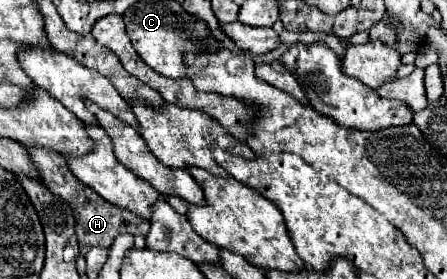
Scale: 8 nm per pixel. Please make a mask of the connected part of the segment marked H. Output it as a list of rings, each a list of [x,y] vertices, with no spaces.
[[[27,148],[27,152],[31,154],[37,170],[39,170],[39,176],[43,180],[43,184],[55,194],[59,196],[63,202],[67,202],[75,214],[75,234],[79,238],[79,248],[81,248],[81,254],[85,256],[89,248],[93,246],[101,246],[101,248],[111,248],[113,240],[119,236],[119,234],[141,234],[141,236],[147,236],[149,232],[149,222],[135,216],[133,212],[127,212],[127,210],[121,210],[121,208],[115,208],[113,204],[109,204],[107,200],[103,200],[99,194],[95,194],[89,186],[85,186],[83,182],[79,182],[67,160],[61,156],[61,154],[55,154],[47,148]]]

